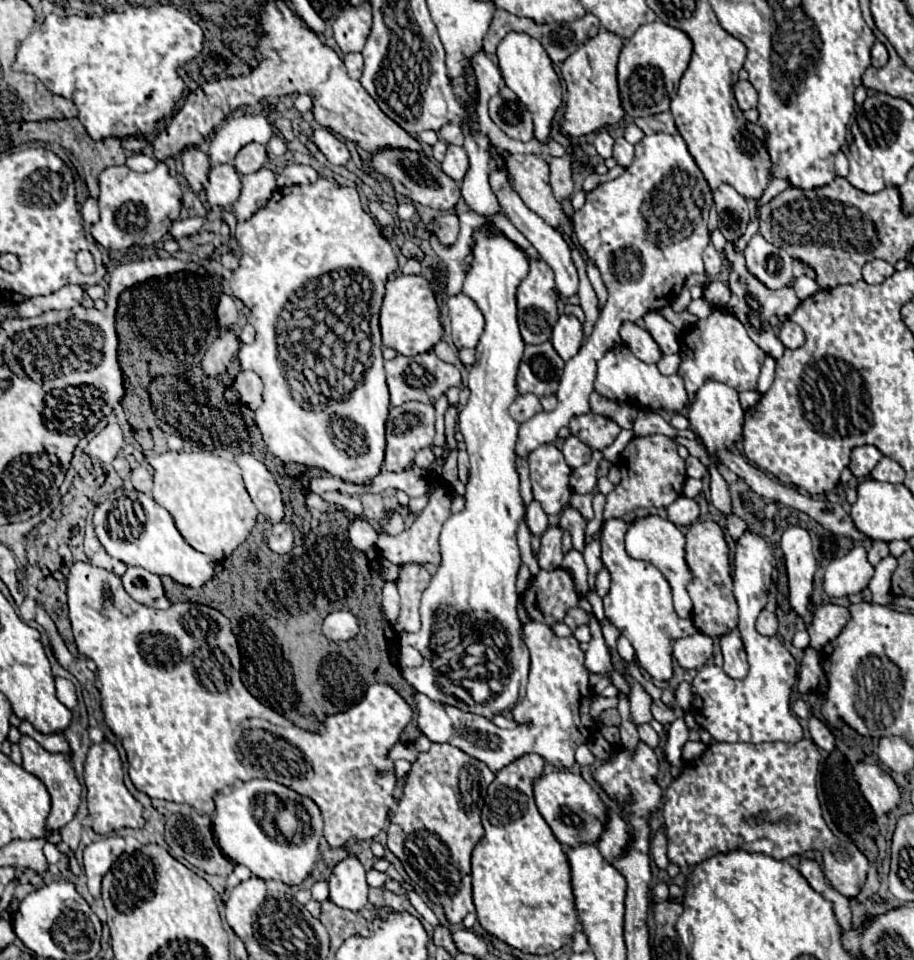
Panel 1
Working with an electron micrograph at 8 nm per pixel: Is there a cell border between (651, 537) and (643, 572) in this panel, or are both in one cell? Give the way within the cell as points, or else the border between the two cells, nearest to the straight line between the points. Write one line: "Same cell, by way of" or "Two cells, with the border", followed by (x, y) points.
Two cells, with the border (630, 522), (628, 523), (628, 531), (625, 534), (626, 553), (632, 559), (651, 563), (666, 576), (671, 587), (675, 612), (682, 619), (690, 619)

